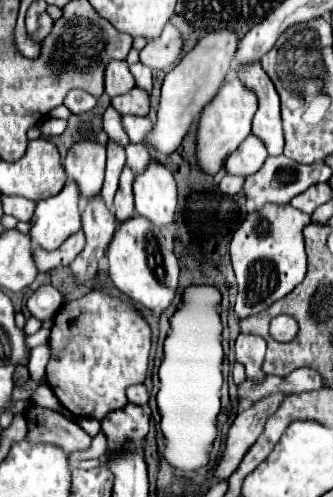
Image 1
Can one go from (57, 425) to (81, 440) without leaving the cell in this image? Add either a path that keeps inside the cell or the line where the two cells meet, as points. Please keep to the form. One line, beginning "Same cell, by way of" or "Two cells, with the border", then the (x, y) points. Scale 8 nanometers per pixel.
Same cell, by way of (74, 443)

